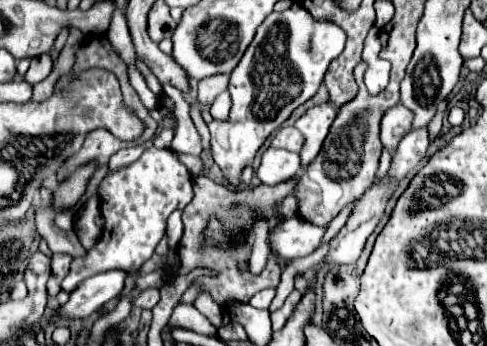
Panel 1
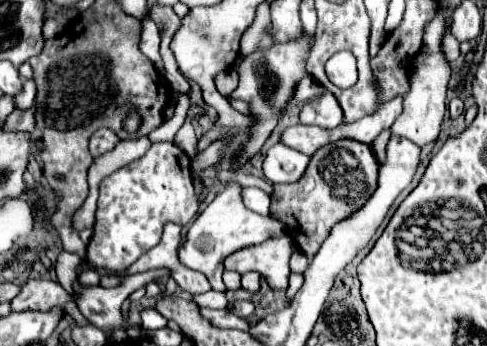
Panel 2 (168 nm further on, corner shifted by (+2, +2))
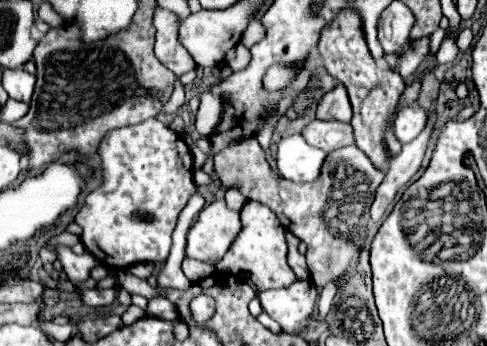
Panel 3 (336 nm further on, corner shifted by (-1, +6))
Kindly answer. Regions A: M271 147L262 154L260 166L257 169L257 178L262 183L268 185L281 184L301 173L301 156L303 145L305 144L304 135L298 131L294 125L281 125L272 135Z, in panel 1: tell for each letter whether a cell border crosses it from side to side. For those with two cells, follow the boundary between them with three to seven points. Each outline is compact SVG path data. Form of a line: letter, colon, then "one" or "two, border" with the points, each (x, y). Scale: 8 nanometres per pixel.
A: two, border (271, 147), (285, 149), (299, 153)

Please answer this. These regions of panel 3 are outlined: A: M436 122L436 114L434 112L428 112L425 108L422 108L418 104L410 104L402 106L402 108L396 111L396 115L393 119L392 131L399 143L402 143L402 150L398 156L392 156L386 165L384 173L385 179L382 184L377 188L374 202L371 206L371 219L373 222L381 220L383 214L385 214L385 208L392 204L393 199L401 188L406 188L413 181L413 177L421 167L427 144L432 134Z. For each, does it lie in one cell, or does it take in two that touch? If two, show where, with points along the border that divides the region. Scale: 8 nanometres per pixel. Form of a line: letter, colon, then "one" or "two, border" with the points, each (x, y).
A: two, border (430, 113), (421, 131), (412, 140), (402, 144)

